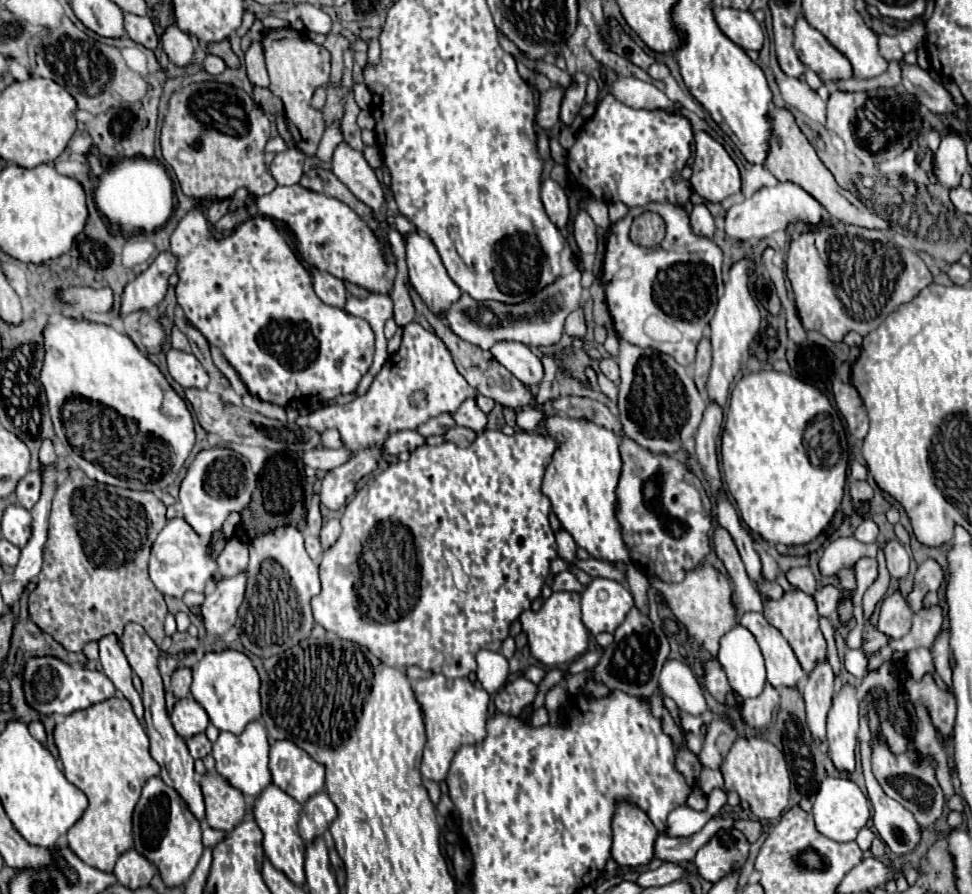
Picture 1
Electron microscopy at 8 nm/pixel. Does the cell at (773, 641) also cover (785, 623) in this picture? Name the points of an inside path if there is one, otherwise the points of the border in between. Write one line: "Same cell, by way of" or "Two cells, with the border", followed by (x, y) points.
Two cells, with the border (762, 612), (767, 622), (770, 622), (771, 626), (774, 626), (781, 632), (796, 657)

